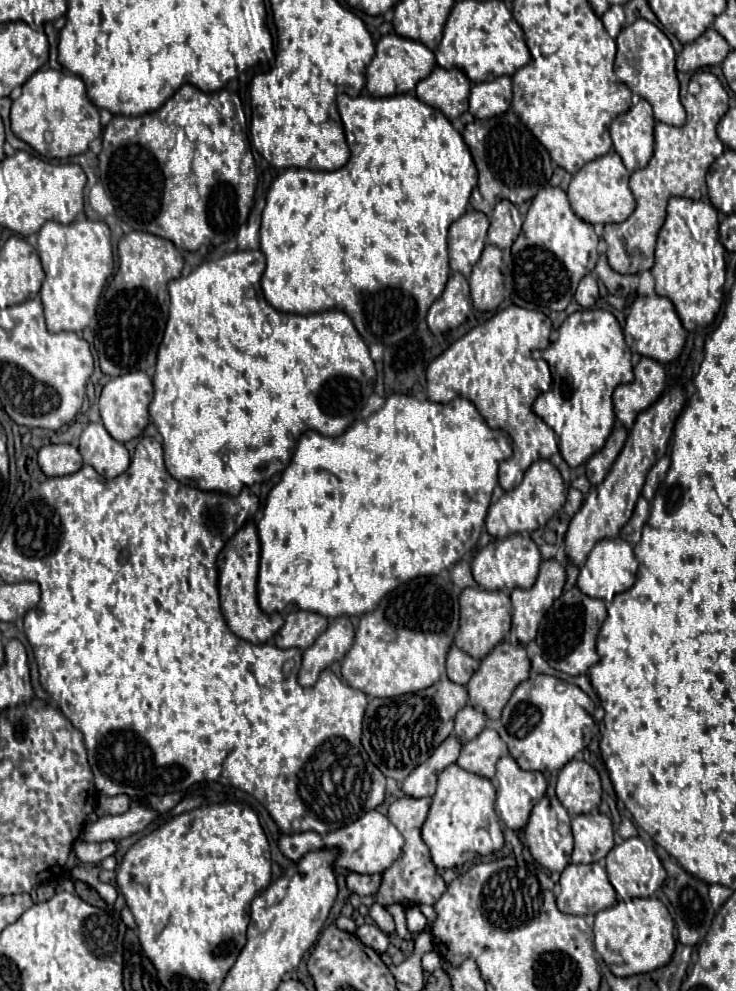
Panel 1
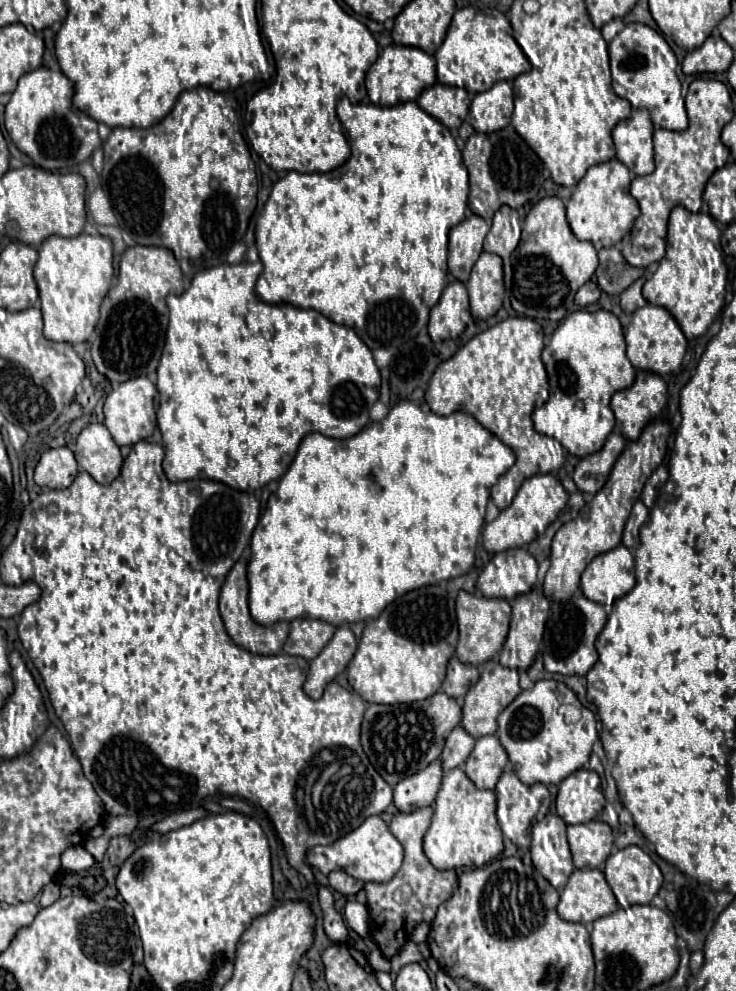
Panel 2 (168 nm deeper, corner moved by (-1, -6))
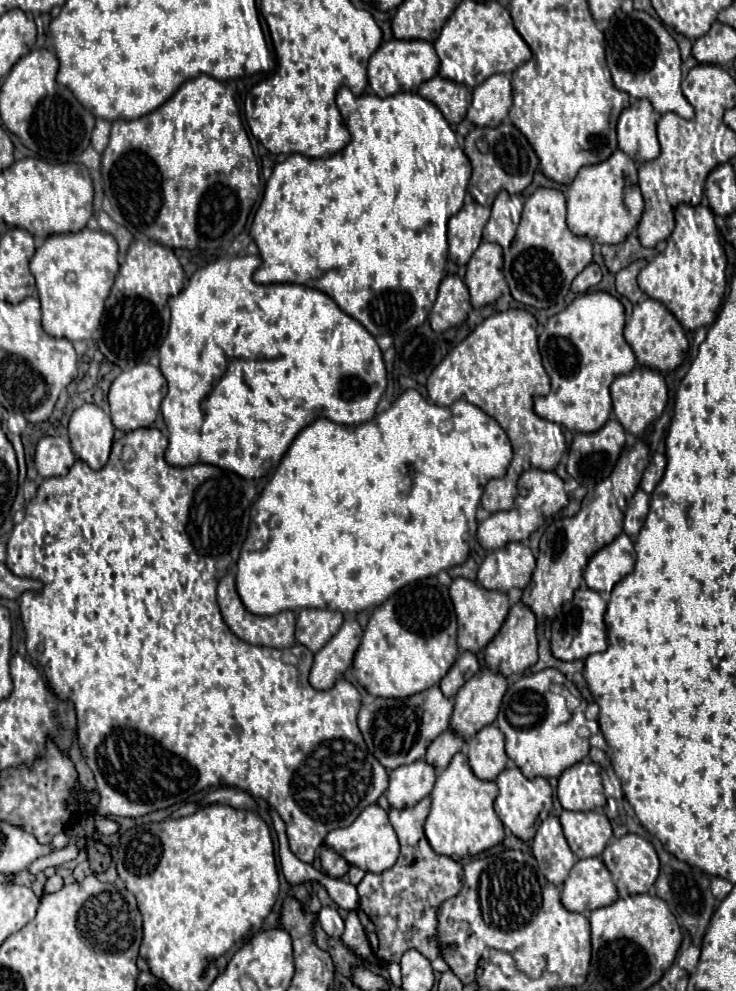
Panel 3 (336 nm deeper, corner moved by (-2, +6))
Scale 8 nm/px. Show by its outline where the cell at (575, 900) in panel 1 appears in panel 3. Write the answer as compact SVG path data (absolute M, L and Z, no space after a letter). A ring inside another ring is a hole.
M580 859L562 887L562 905L574 913L588 913L618 899L618 889L602 859Z

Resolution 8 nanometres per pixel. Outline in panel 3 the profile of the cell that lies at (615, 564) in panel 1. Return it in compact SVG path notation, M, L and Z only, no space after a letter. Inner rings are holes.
M626 533L618 535L608 547L600 549L586 565L584 581L598 593L610 593L612 587L634 569L634 544Z

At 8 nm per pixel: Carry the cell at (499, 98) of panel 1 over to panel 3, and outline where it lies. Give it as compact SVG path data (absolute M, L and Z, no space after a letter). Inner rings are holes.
M496 73L480 83L472 93L472 105L466 119L478 127L496 127L512 107L510 77Z

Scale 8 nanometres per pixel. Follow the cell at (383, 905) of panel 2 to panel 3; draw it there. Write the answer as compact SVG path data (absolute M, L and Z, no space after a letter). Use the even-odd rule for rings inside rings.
M430 797L406 809L390 809L390 823L400 841L400 857L390 871L366 873L358 891L358 917L364 925L374 955L384 967L398 963L408 949L420 951L430 961L442 955L438 943L438 909L462 889L462 865L452 857L436 853L426 835L424 821L430 811Z

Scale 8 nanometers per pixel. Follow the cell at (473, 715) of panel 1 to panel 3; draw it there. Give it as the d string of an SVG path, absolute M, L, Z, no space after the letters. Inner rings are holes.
M448 729L440 737L436 737L436 741L432 741L432 745L426 749L426 761L436 771L442 771L448 767L454 753L458 753L462 749L462 743L464 741L458 735L454 735L452 729Z

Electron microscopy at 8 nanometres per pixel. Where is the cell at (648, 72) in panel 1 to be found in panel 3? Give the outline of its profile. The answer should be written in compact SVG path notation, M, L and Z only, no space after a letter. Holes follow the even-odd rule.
M644 11L618 15L606 29L606 61L614 85L632 97L646 97L658 113L678 113L684 119L694 117L694 109L680 89L680 49L664 25Z

